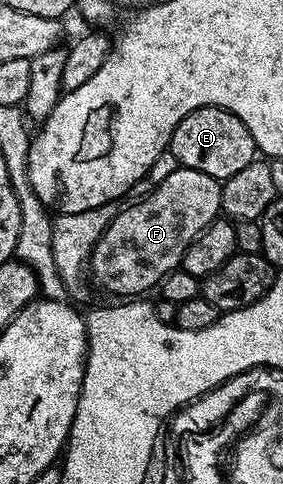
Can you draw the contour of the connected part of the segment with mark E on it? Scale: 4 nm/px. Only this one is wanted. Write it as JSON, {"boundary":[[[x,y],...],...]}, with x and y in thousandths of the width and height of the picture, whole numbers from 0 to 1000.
{"boundary":[[[728,217],[654,238],[654,246],[640,246],[611,271],[597,314],[643,347],[710,353],[777,378],[837,362],[837,353],[880,345],[880,337],[908,324],[901,289],[880,262],[866,262],[837,238],[763,217]]]}

